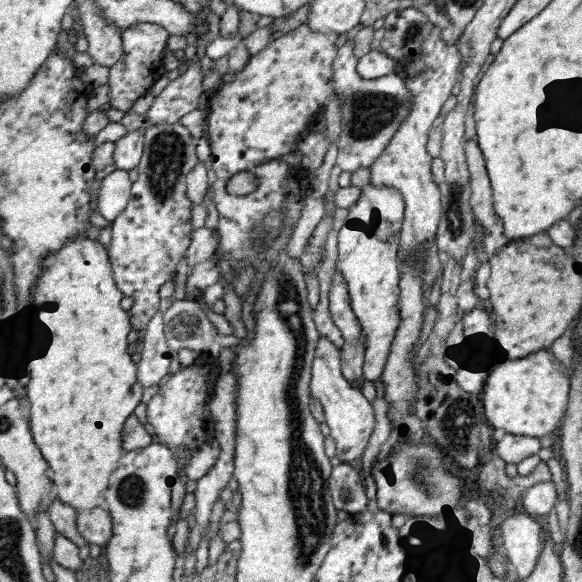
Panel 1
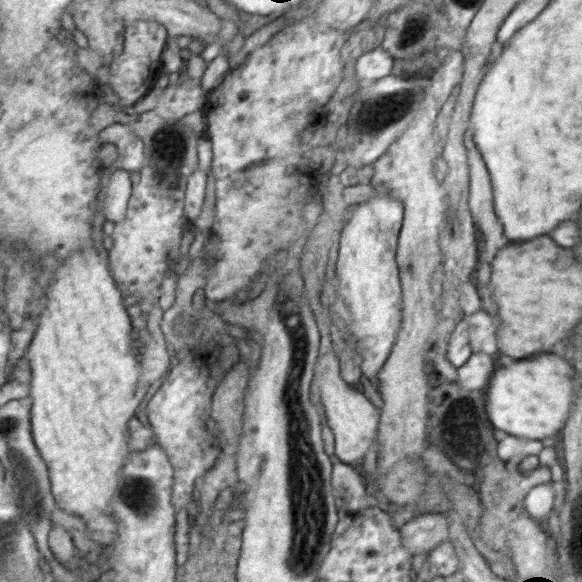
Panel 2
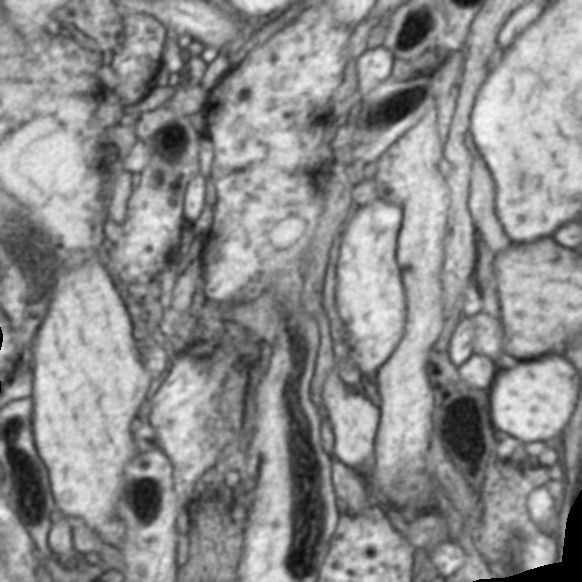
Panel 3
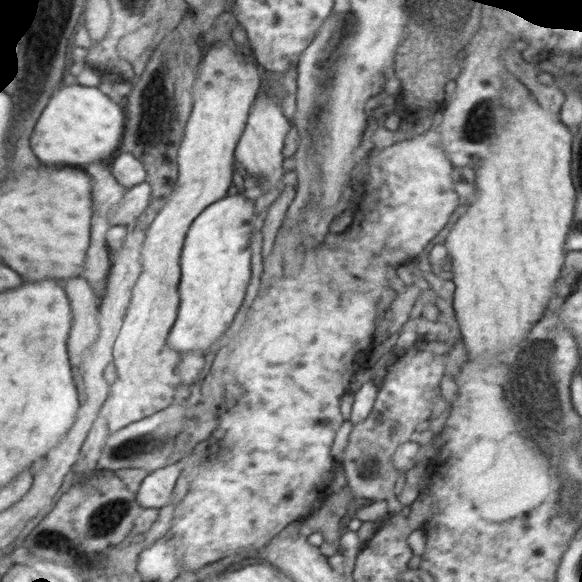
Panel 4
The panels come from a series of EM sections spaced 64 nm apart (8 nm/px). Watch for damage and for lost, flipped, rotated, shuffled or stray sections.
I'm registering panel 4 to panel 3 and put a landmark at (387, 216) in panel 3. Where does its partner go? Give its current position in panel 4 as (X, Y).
(180, 341)

